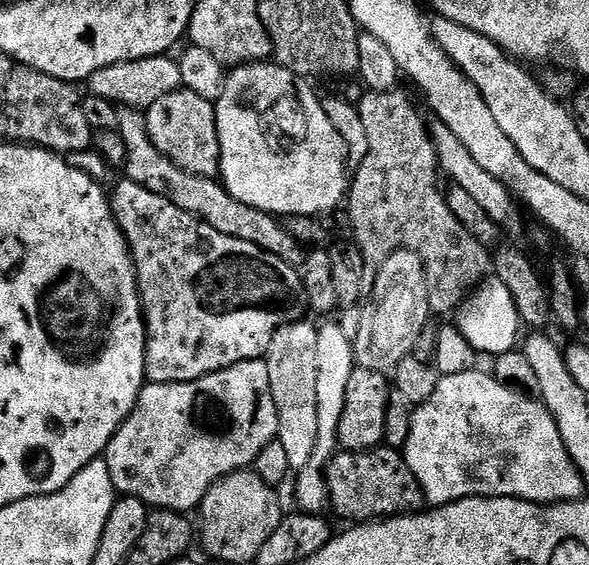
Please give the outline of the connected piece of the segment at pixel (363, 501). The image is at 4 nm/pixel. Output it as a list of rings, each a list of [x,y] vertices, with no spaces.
[[[377,448],[337,453],[328,464],[326,477],[331,509],[336,509],[338,517],[349,518],[352,524],[418,514],[426,506],[422,484],[418,484],[399,450]]]

